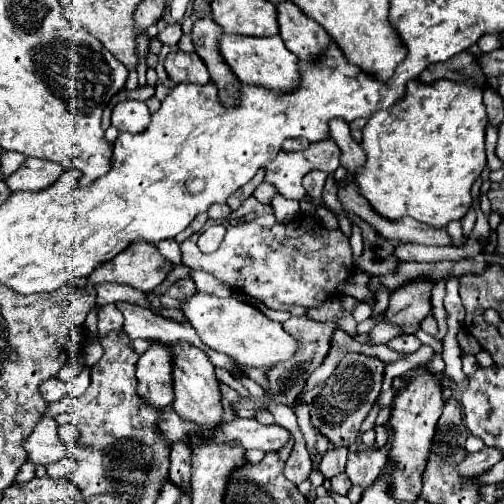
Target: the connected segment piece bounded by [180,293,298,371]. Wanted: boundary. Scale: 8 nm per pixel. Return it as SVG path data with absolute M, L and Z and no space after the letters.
M194 293L180 305L182 313L196 329L200 339L214 351L226 353L242 365L268 369L280 361L286 361L296 353L298 345L294 337L284 333L280 323L270 321L262 311L236 297L216 297L210 293Z

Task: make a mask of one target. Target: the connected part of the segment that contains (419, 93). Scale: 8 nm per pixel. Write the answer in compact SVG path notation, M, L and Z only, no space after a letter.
M446 79L432 85L410 81L406 97L398 105L388 111L372 113L364 125L360 145L366 153L366 163L356 169L354 183L370 207L388 221L400 221L408 215L430 227L446 227L450 221L462 219L470 209L470 187L486 167L486 125L488 117L480 87L472 83L452 83Z

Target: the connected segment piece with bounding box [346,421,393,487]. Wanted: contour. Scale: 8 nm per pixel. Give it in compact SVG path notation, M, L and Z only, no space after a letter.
M389 421L385 424L388 429L388 442L382 449L367 449L364 451L352 451L348 455L346 463L346 475L350 477L352 483L360 483L370 487L378 478L382 467L385 465L392 443L393 431L389 426Z

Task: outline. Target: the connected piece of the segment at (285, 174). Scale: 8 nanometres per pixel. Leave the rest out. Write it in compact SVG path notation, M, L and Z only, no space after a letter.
M318 141L318 143L310 143L308 149L304 151L280 151L274 159L270 159L264 165L264 183L274 185L274 189L284 195L286 199L300 201L306 196L306 191L302 188L302 177L312 171L312 169L320 169L326 173L334 173L340 167L340 149L336 149L336 145L332 145L332 141Z

